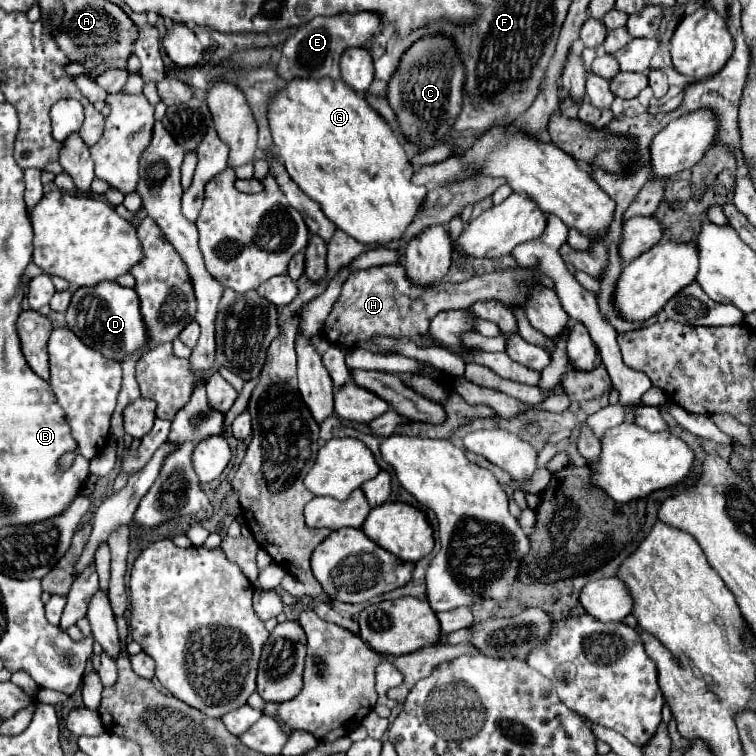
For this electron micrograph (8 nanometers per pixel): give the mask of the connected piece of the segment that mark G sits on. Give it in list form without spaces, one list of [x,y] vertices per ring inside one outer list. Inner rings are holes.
[[[291,79],[285,89],[277,91],[267,103],[267,119],[273,135],[273,145],[283,159],[283,165],[299,189],[321,205],[321,211],[335,223],[337,229],[359,239],[361,243],[385,245],[399,239],[405,227],[417,215],[427,189],[411,183],[415,167],[391,131],[387,121],[369,107],[363,95],[353,91],[341,79]]]

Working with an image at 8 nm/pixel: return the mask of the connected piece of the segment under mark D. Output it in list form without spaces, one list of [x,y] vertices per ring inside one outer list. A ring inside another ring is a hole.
[[[101,281],[93,287],[75,289],[69,309],[65,313],[65,321],[85,345],[115,361],[121,361],[125,355],[147,343],[147,333],[143,331],[143,317],[139,315],[139,299],[135,295],[135,289],[121,287],[115,281]]]

